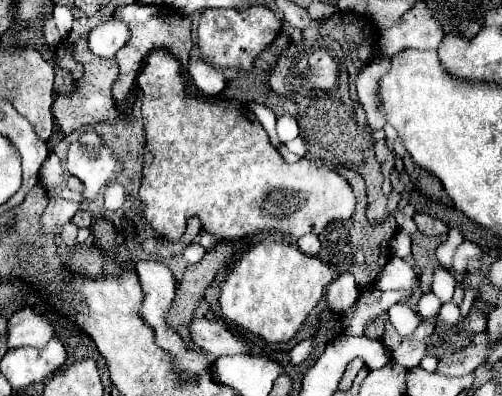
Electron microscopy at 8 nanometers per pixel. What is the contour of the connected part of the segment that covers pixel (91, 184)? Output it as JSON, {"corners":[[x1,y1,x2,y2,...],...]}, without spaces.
{"corners":[[85,132,69,146,67,170,85,184,83,198,91,202,97,198,97,192,117,174,119,162,117,156,103,146,95,132]]}

